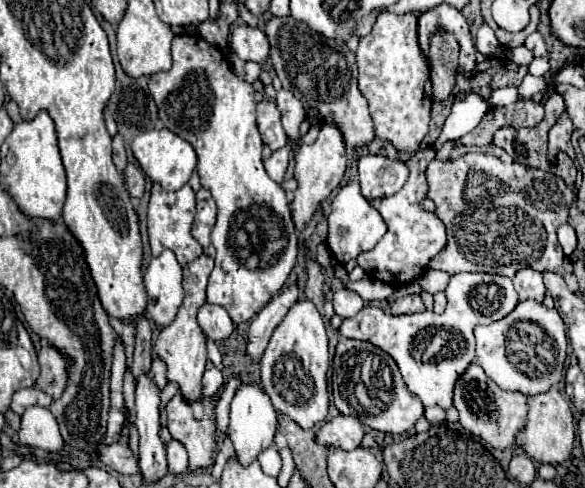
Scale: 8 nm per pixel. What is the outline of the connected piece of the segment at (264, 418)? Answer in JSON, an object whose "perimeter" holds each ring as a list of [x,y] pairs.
{"perimeter":[[[240,385],[230,409],[230,439],[234,443],[238,463],[250,465],[254,459],[258,459],[258,455],[272,445],[276,425],[276,411],[270,397],[258,385]]]}

